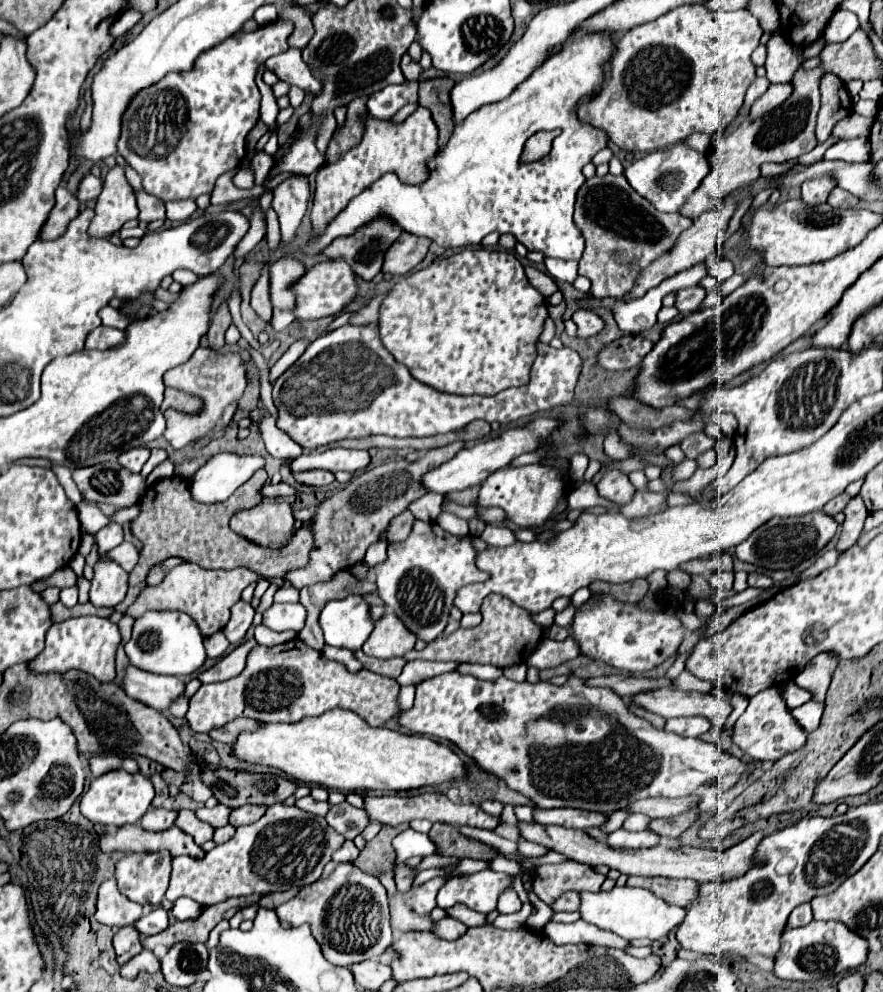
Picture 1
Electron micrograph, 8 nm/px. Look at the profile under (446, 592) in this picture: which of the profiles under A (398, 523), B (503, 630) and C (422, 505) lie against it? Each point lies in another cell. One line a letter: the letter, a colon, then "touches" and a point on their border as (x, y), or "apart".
A: touches (407, 537)
B: touches (436, 638)
C: touches (426, 520)

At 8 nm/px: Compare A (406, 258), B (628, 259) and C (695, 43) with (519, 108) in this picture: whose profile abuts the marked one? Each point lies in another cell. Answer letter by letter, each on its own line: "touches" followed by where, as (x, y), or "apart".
A: touches (417, 235)
B: touches (575, 222)
C: touches (590, 124)

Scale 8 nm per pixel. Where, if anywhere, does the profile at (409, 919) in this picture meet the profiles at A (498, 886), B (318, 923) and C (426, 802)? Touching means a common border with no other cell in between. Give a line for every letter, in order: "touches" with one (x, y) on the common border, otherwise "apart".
A: touches (438, 892)
B: touches (389, 917)
C: apart

